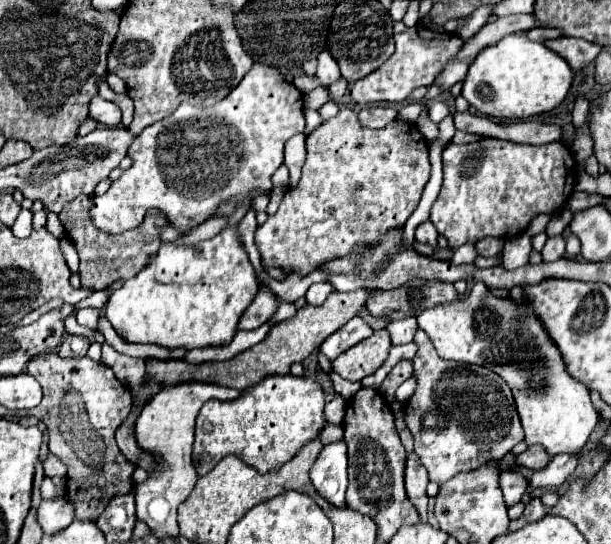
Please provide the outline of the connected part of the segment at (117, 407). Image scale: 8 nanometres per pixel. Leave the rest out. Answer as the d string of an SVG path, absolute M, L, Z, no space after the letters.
M45 353L29 361L29 365L25 365L23 371L33 375L39 381L39 385L43 387L43 401L31 411L21 411L17 415L33 415L45 423L47 435L49 435L49 451L57 455L67 467L69 483L67 483L65 499L75 507L73 519L97 521L97 517L103 513L105 505L113 497L133 491L133 485L127 485L127 481L131 479L135 467L127 463L127 459L123 457L123 453L115 443L115 431L131 411L131 403L133 403L131 391L111 373L111 367L103 363L95 363L89 357L61 359L57 353Z

